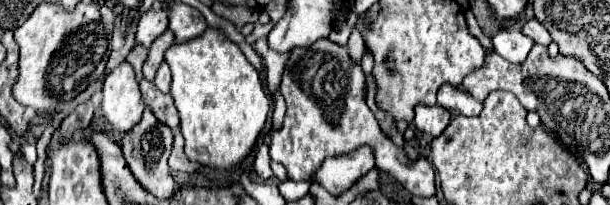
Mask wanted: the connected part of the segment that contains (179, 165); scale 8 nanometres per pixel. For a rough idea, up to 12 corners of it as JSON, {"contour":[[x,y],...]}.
{"contour":[[175,131],[173,153],[169,167],[175,171],[193,173],[197,163],[189,161],[183,153],[181,131]]}

